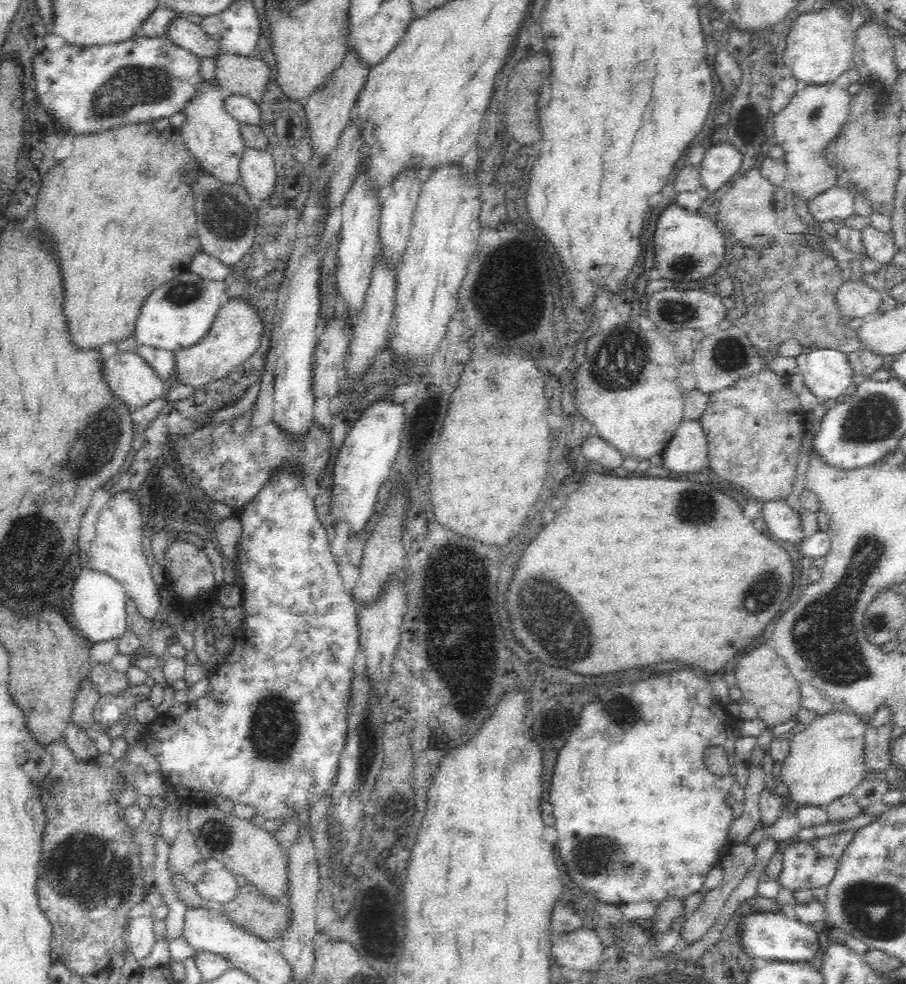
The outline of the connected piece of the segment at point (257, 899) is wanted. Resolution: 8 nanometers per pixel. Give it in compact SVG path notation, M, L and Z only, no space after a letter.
M248 882L238 892L232 902L224 904L228 919L235 926L265 941L280 938L290 929L292 909L288 899L268 897Z

